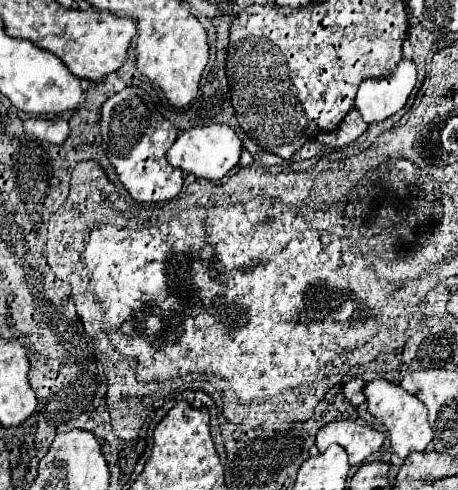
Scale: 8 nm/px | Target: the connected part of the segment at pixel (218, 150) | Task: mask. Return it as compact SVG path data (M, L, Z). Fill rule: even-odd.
M205 125L183 131L167 151L167 161L173 167L179 167L185 175L193 173L209 181L219 181L227 171L231 171L237 165L239 155L241 155L241 141L229 125Z

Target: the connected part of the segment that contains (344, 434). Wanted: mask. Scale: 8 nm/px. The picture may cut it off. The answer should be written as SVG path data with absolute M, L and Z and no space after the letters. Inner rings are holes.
M335 421L321 427L316 434L316 446L323 453L330 444L341 445L349 455L349 465L361 465L371 453L379 451L385 435L369 427L359 427L351 421Z

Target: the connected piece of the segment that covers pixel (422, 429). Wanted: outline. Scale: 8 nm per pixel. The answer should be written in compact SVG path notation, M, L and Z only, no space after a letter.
M373 379L371 383L365 385L363 393L367 397L369 413L387 427L387 433L391 439L391 449L401 459L407 457L407 453L423 451L429 445L429 441L433 439L433 431L431 431L431 425L427 421L427 407L417 397L413 397L403 387L389 383L385 379Z

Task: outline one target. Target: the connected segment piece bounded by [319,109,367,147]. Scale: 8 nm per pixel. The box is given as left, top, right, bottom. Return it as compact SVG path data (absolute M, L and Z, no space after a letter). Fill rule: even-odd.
M351 109L351 113L341 121L339 129L335 129L335 133L321 133L319 141L331 147L345 147L345 145L351 145L365 129L367 129L367 123L359 117L359 111Z

